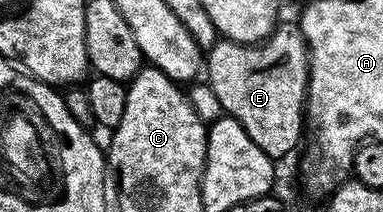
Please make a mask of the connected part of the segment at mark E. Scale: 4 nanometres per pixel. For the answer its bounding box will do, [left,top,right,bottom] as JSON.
[204,22,310,161]

